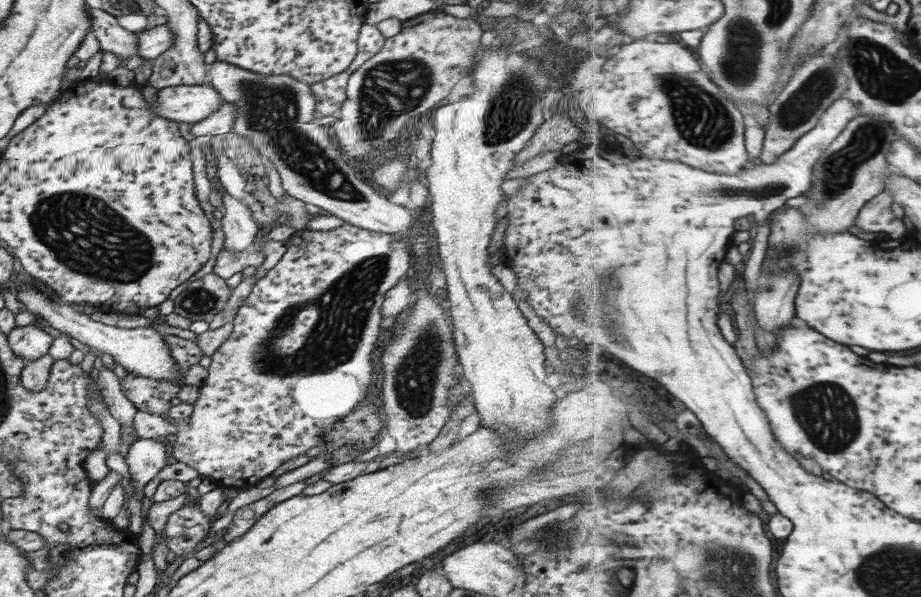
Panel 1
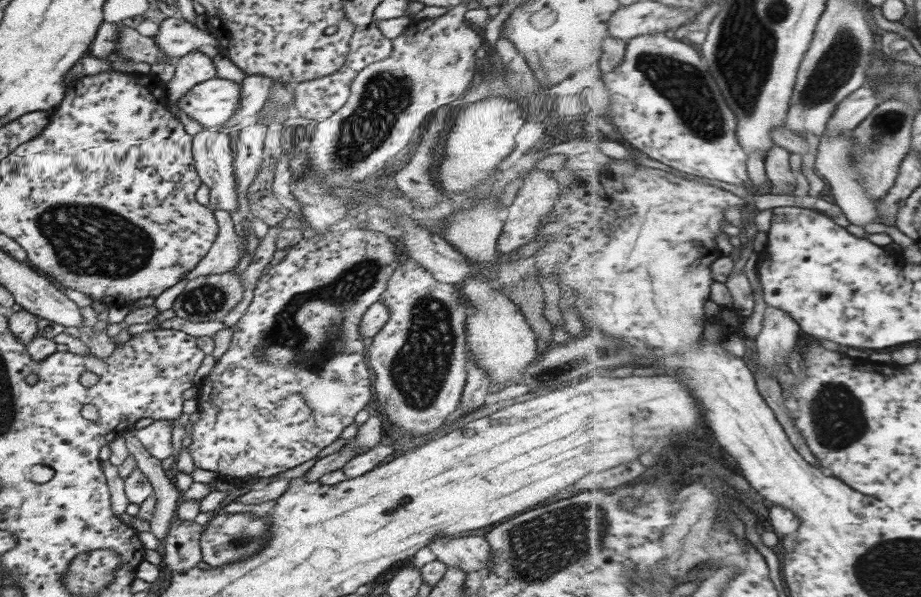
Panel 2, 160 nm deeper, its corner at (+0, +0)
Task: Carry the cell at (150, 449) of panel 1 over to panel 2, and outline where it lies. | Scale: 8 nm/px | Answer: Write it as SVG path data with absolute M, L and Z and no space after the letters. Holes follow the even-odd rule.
M153 420L151 426L132 430L132 435L143 445L143 448L157 460L171 456L171 430L173 420Z

